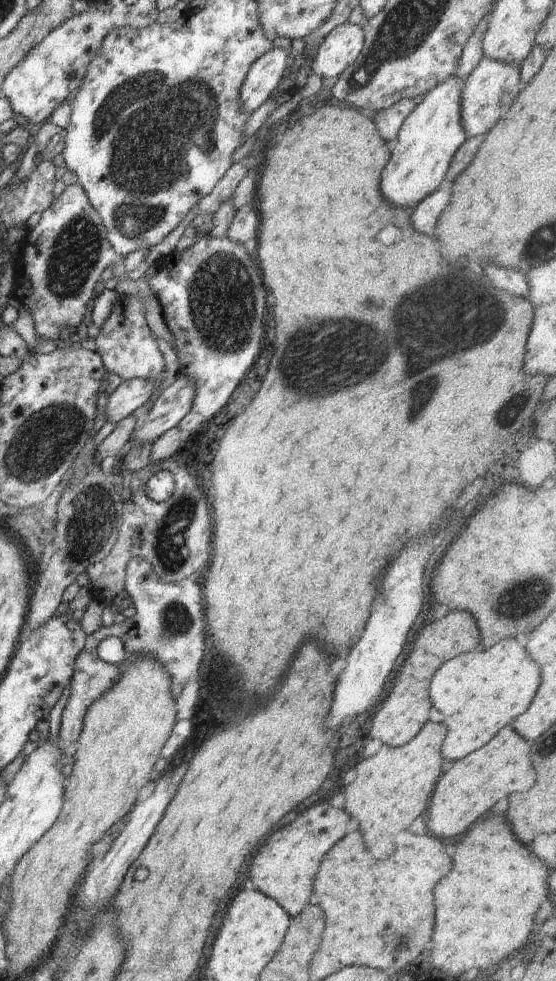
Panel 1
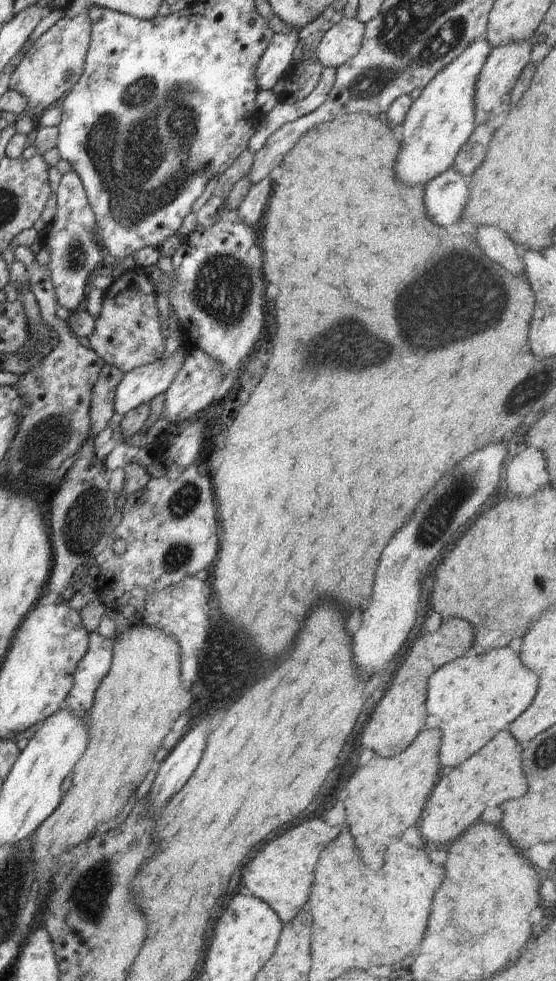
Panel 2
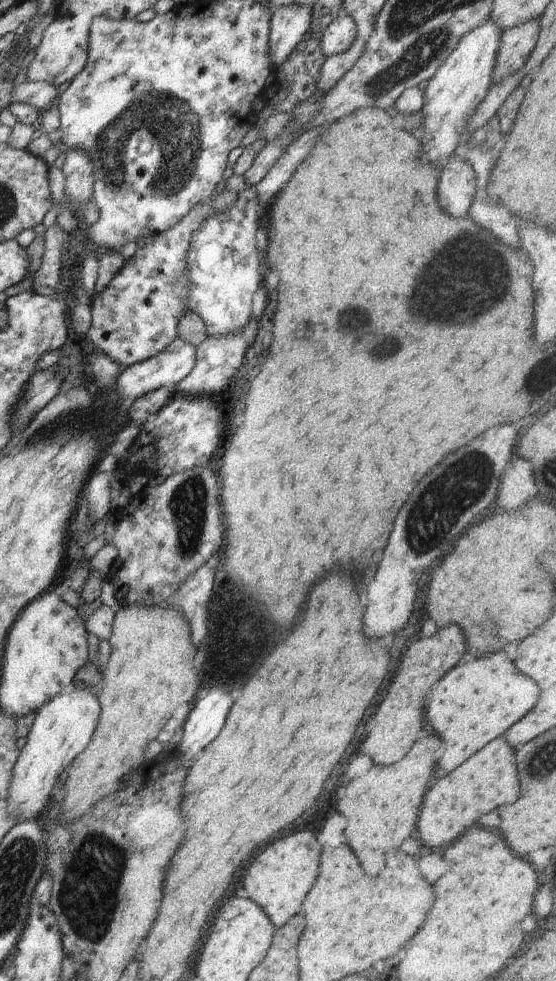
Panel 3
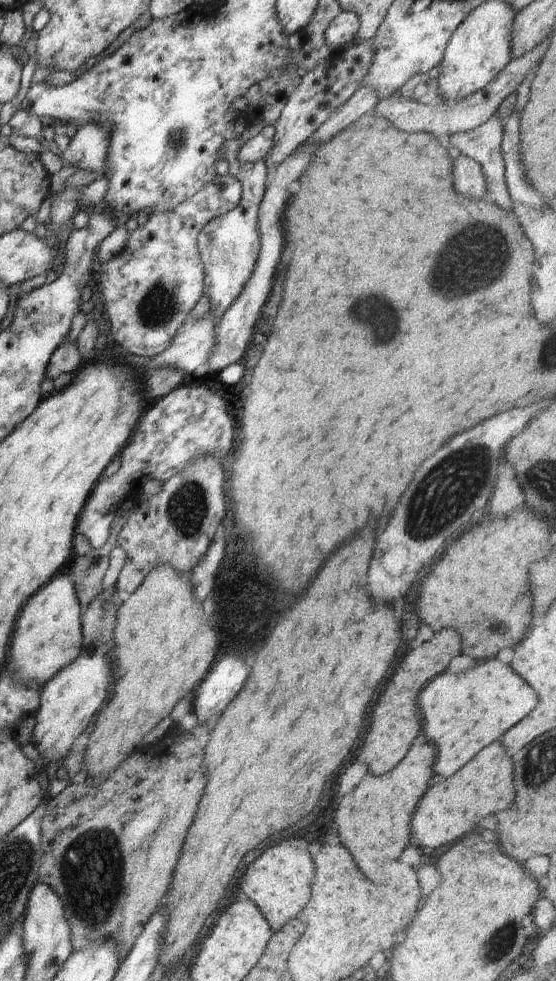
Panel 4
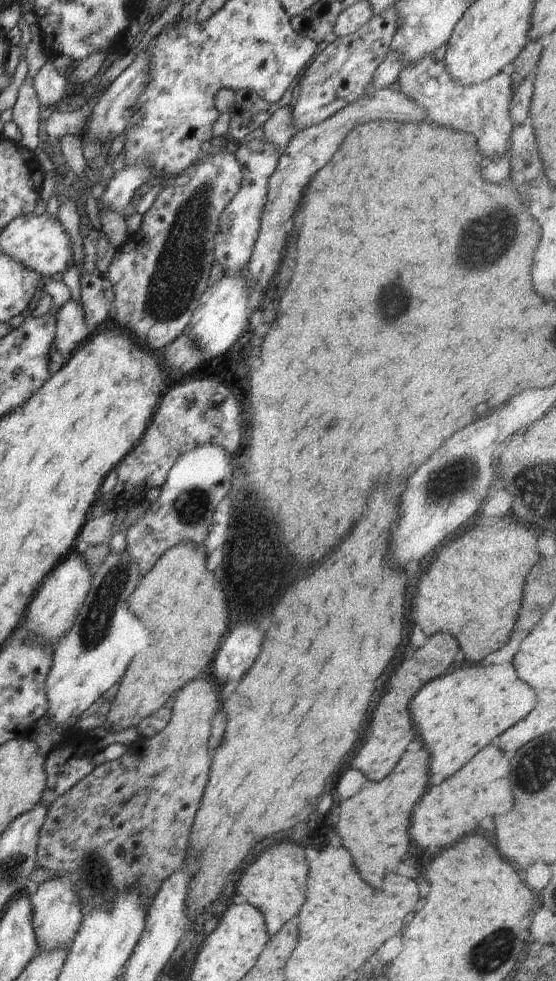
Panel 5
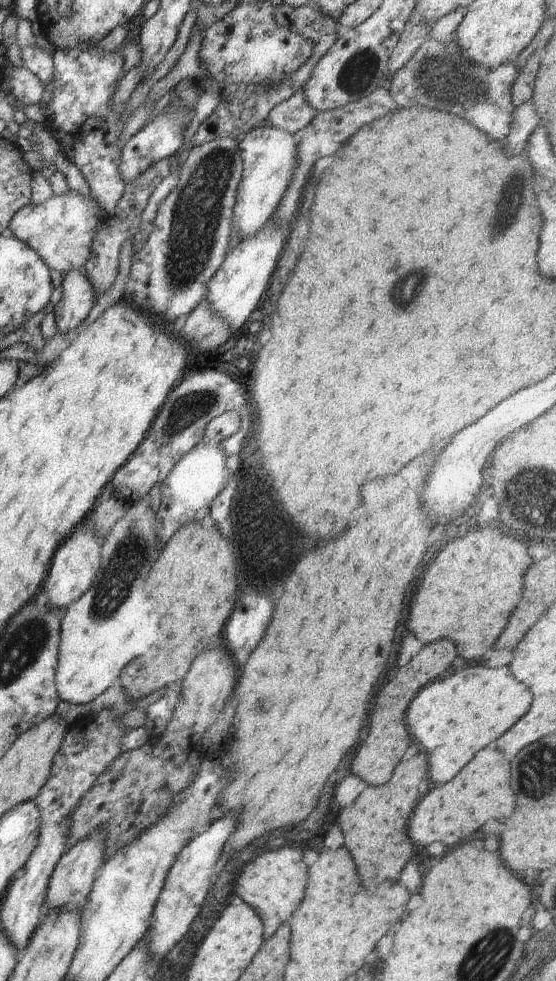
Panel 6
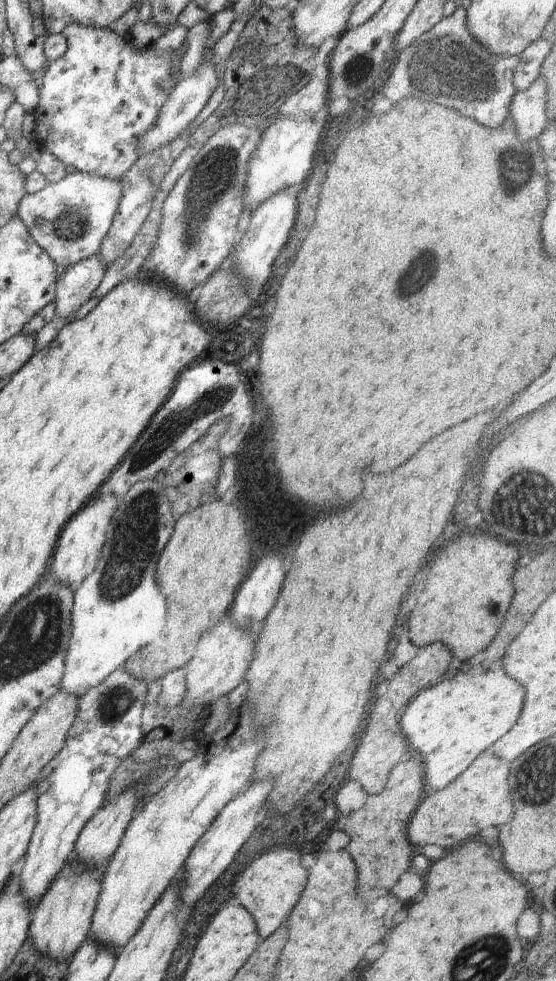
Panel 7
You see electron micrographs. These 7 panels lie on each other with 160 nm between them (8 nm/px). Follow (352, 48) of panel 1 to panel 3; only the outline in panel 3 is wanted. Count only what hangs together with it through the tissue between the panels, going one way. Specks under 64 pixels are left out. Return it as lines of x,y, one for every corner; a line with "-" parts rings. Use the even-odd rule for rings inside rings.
347,14
338,16
326,27
321,40
322,52
334,56
346,52
357,37
357,24

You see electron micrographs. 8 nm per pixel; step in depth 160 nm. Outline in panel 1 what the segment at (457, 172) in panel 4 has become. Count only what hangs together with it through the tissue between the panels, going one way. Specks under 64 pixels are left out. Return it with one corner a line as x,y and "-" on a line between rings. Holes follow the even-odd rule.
445,182
437,191
423,198
412,209
412,228
420,234
432,236
436,221
440,213
448,206
448,200
451,199
452,193
452,185

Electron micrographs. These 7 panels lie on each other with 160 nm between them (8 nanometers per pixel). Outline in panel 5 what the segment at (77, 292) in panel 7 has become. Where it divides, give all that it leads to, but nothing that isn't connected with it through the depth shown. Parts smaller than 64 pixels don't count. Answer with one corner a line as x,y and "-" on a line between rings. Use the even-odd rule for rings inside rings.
72,299
53,312
57,320
54,348
68,360
91,333
85,323
83,308

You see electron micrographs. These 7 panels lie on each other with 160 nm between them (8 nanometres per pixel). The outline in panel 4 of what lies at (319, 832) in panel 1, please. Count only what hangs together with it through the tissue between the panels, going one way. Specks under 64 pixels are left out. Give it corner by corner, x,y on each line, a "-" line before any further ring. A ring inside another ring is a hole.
292,838
269,847
255,858
241,878
241,891
260,909
272,932
279,931
289,920
296,919
298,912
310,900
315,866
308,845
304,839

